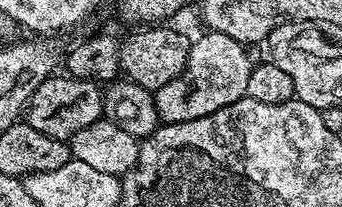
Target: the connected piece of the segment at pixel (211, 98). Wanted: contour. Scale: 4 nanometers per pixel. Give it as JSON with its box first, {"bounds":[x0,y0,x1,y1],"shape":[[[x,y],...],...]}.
{"bounds":[154,30,252,124],"shape":[[[209,30],[203,33],[199,40],[195,39],[191,43],[188,62],[182,75],[154,92],[156,110],[162,124],[179,124],[216,114],[216,110],[232,106],[232,102],[242,99],[248,90],[252,59],[246,53],[249,52],[247,45],[236,38],[228,38],[228,34]]]}

